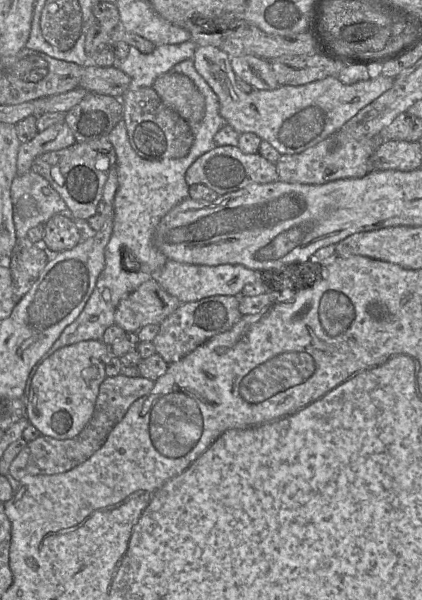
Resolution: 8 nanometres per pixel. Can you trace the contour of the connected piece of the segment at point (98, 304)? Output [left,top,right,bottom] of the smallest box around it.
[25,59,228,396]

